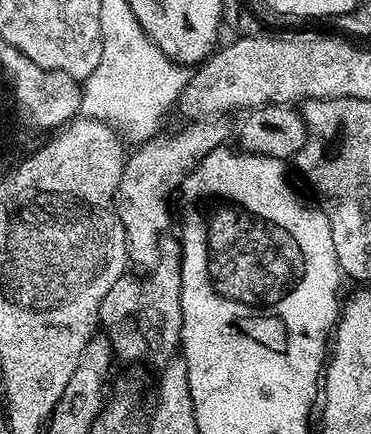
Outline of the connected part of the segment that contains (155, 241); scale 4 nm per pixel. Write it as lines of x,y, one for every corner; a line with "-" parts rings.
189,121
182,131
173,131
170,135
158,134
148,143
140,144
137,151
125,160
125,168
117,191
113,195
113,210
117,212
119,221
125,230
125,240
129,246
129,259
137,262
141,269
148,269
159,258
159,244
166,234
165,226
169,223
169,194
180,188
181,183
203,161
208,160
209,154
225,139
225,131
217,121

